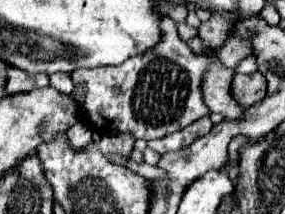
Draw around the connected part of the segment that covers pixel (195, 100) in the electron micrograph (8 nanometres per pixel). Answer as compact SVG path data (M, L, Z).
M165 16L161 20L161 30L163 38L153 50L129 58L121 66L75 70L71 74L73 86L85 86L81 112L97 132L115 130L129 132L135 138L145 140L163 138L165 134L171 134L173 130L179 130L181 126L187 126L189 122L195 122L209 112L203 102L201 82L211 60L219 60L225 68L235 72L237 64L253 54L253 32L247 36L229 38L229 42L225 42L225 46L213 58L203 58L191 52L189 46L179 40L177 26L171 18Z

